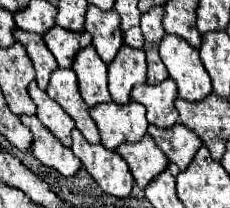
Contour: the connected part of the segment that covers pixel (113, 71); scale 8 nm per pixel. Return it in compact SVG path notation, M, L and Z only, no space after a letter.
M123 44L109 64L109 92L113 102L127 104L131 100L129 94L133 86L147 80L145 70L145 50L135 50Z

